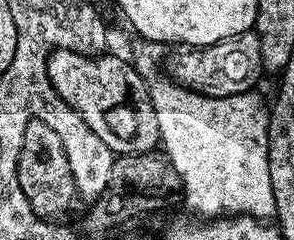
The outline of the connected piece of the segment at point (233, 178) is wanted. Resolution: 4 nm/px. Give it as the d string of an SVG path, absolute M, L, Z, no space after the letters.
M137 35L131 38L125 52L149 87L161 148L181 177L182 203L204 219L245 216L273 220L277 213L268 165L269 112L257 92L204 96L185 89L169 76L158 75L158 61L167 58L169 46Z

